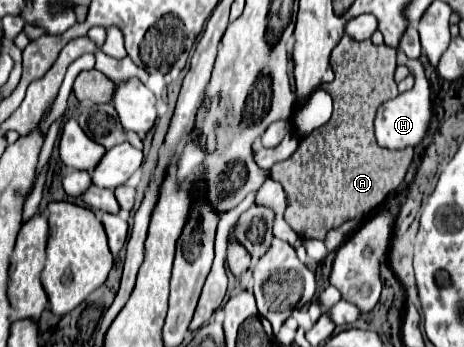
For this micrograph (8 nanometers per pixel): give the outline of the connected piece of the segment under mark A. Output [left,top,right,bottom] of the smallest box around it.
[271,37,413,239]

